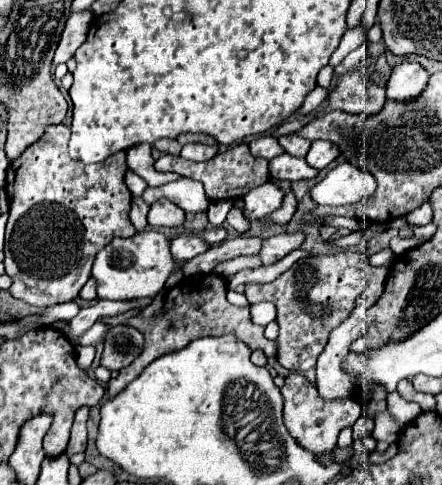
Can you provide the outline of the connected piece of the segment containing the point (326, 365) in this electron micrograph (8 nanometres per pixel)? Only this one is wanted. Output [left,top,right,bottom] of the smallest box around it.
[316,299,366,399]

